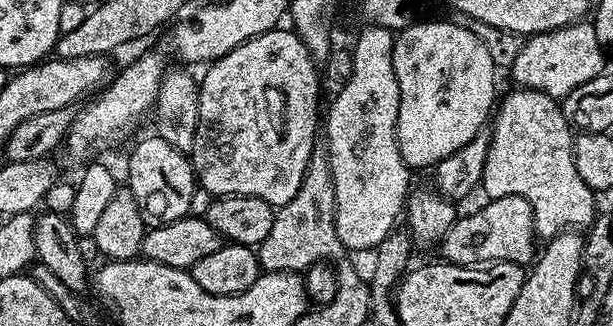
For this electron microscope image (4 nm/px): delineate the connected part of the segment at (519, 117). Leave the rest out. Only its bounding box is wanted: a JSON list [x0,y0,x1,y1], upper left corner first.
[480,89,596,241]

